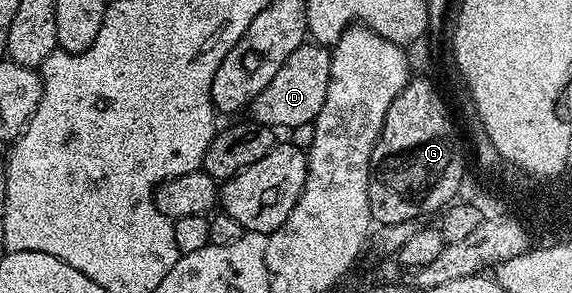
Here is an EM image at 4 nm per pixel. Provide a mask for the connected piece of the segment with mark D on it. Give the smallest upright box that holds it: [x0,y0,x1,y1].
[251,41,333,129]

